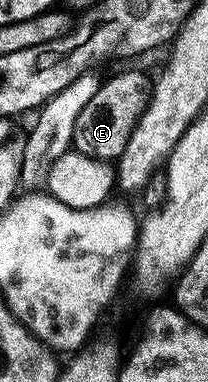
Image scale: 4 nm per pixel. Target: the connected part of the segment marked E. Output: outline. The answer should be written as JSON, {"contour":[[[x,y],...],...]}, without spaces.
{"contour":[[[121,71],[102,82],[90,99],[84,100],[82,112],[75,121],[72,150],[87,157],[106,161],[120,159],[131,133],[137,127],[145,106],[149,104],[151,79],[141,71]]]}

